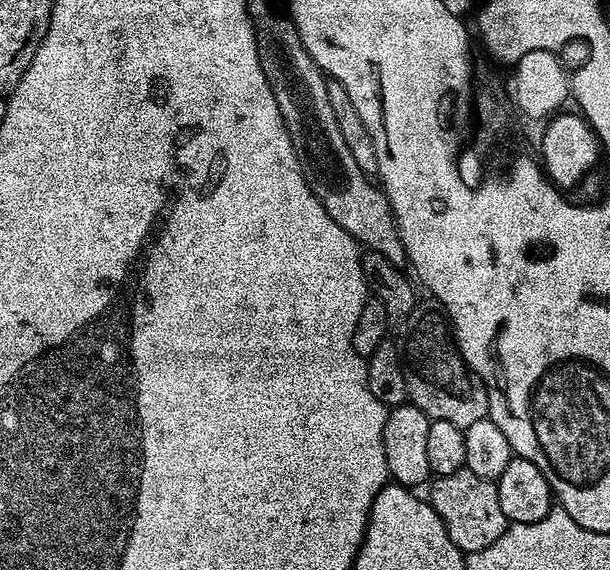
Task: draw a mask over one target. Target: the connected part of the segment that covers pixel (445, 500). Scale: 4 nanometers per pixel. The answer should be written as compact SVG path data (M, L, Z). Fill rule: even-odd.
M462 470L436 477L428 488L429 505L435 510L435 514L439 514L439 518L443 518L447 534L451 534L451 542L455 542L455 546L459 546L462 552L472 554L487 550L491 542L495 542L504 534L507 521L499 506L499 494L494 481L484 480L479 478L479 474Z

